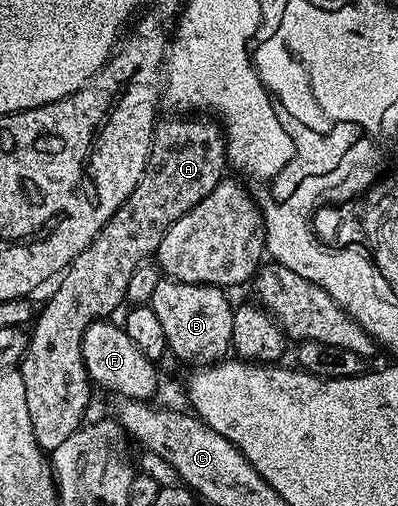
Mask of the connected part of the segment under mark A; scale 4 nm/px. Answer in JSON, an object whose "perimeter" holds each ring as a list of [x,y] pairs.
{"perimeter":[[[208,116],[172,117],[176,118],[157,121],[152,132],[152,151],[134,192],[130,192],[118,212],[106,220],[98,236],[63,271],[56,291],[45,306],[39,307],[34,319],[18,369],[22,384],[26,384],[30,424],[45,452],[58,448],[85,421],[84,413],[94,391],[94,383],[82,360],[82,336],[86,328],[92,322],[107,319],[120,305],[125,305],[134,268],[149,261],[162,244],[162,236],[194,204],[206,200],[225,177],[226,139],[221,123]]]}

